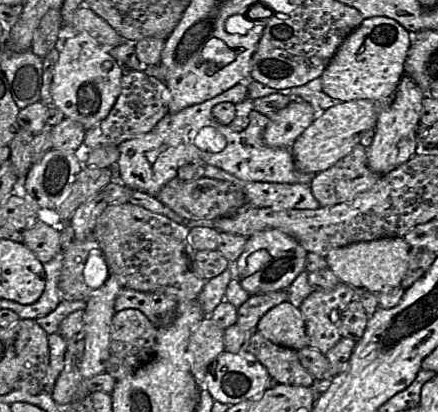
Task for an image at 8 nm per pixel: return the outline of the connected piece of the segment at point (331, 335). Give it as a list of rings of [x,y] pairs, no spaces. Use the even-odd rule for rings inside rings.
[[[339,283],[329,290],[309,294],[299,307],[305,323],[309,347],[326,354],[341,339],[340,326],[343,314],[355,298],[355,290]]]

